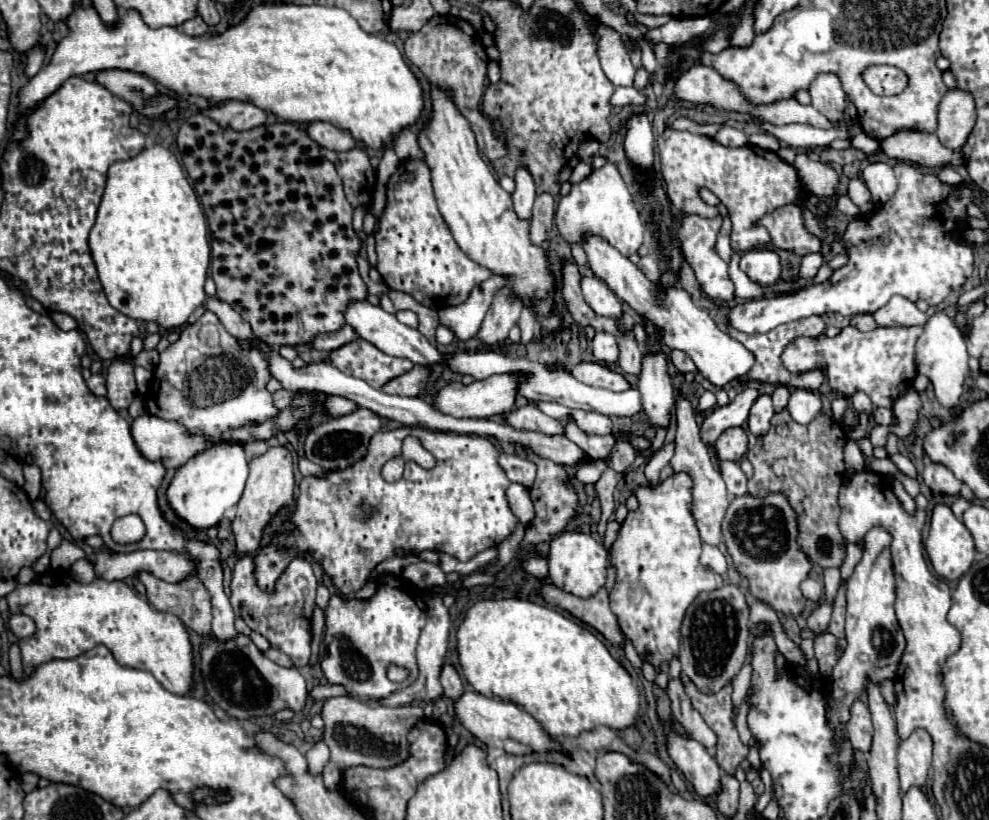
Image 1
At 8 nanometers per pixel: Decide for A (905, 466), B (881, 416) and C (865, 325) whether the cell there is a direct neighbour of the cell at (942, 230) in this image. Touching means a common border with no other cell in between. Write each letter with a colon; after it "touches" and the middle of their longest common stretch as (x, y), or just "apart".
A: apart
B: apart
C: touches (862, 313)

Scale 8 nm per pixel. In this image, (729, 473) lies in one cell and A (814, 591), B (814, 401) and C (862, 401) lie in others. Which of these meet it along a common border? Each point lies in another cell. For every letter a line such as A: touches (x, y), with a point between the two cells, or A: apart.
A: apart
B: apart
C: apart

